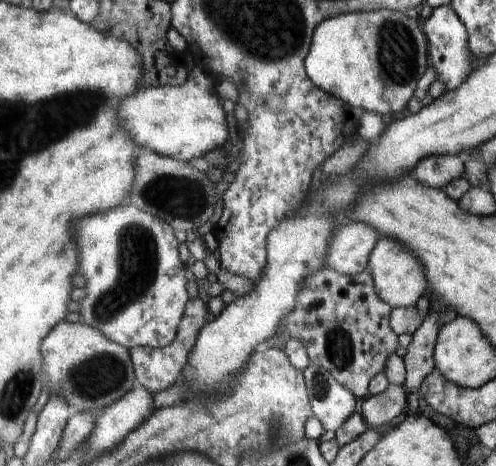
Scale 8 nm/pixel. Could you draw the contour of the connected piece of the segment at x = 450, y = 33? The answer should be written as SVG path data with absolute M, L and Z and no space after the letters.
M450 4L434 7L431 15L421 21L420 27L428 42L429 65L436 70L436 78L446 86L447 92L460 88L464 80L468 79L468 74L472 74L474 67L480 63L468 48L466 27Z

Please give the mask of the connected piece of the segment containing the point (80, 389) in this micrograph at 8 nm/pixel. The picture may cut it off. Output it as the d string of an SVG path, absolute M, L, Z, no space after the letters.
M61 322L50 331L50 336L46 335L46 344L41 345L42 368L46 368L50 391L66 398L70 416L102 411L132 389L136 373L129 349L108 340L88 324Z

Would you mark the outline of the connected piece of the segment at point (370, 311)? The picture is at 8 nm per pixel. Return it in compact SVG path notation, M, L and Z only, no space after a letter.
M324 267L304 280L304 288L296 296L294 310L284 319L283 327L291 338L302 341L306 346L309 360L329 372L356 400L368 397L370 381L383 372L388 356L398 346L398 335L390 328L390 315L393 308L376 296L374 282L369 269L358 274L346 275Z

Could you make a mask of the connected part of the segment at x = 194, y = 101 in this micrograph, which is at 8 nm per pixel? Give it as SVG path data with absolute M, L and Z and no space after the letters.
M199 65L196 70L195 76L187 77L182 86L139 88L138 92L122 102L118 116L124 118L124 126L138 146L188 162L228 144L224 100L216 92L217 79L204 72Z

